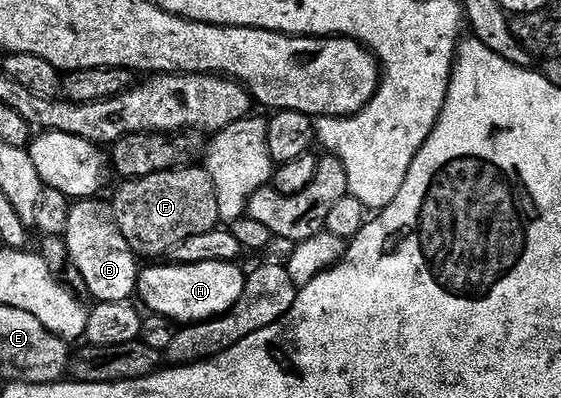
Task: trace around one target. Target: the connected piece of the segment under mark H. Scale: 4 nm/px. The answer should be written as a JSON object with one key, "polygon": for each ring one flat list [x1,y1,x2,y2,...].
{"polygon":[[206,262,206,263,182,263,182,264,169,264,170,266,156,266,160,264,148,264,139,271,139,289,138,298,145,302,149,307,147,308,153,314,161,314,167,318,172,319,177,324,191,324,193,322,207,322,209,318,218,318,220,315,225,314,229,308,239,300,244,291,244,279,246,277,245,271,239,270,239,265,236,262]]}

